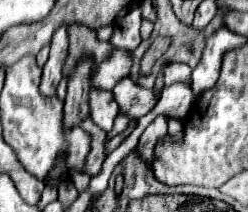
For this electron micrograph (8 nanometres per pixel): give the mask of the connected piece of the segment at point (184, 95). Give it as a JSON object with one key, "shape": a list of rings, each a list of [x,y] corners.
{"shape":[[[175,83],[171,87],[165,87],[161,91],[161,99],[155,105],[155,109],[149,115],[139,119],[139,123],[137,123],[133,133],[141,135],[143,127],[149,125],[159,115],[165,115],[165,117],[185,117],[185,115],[189,115],[193,101],[195,101],[195,95],[185,83]]]}

